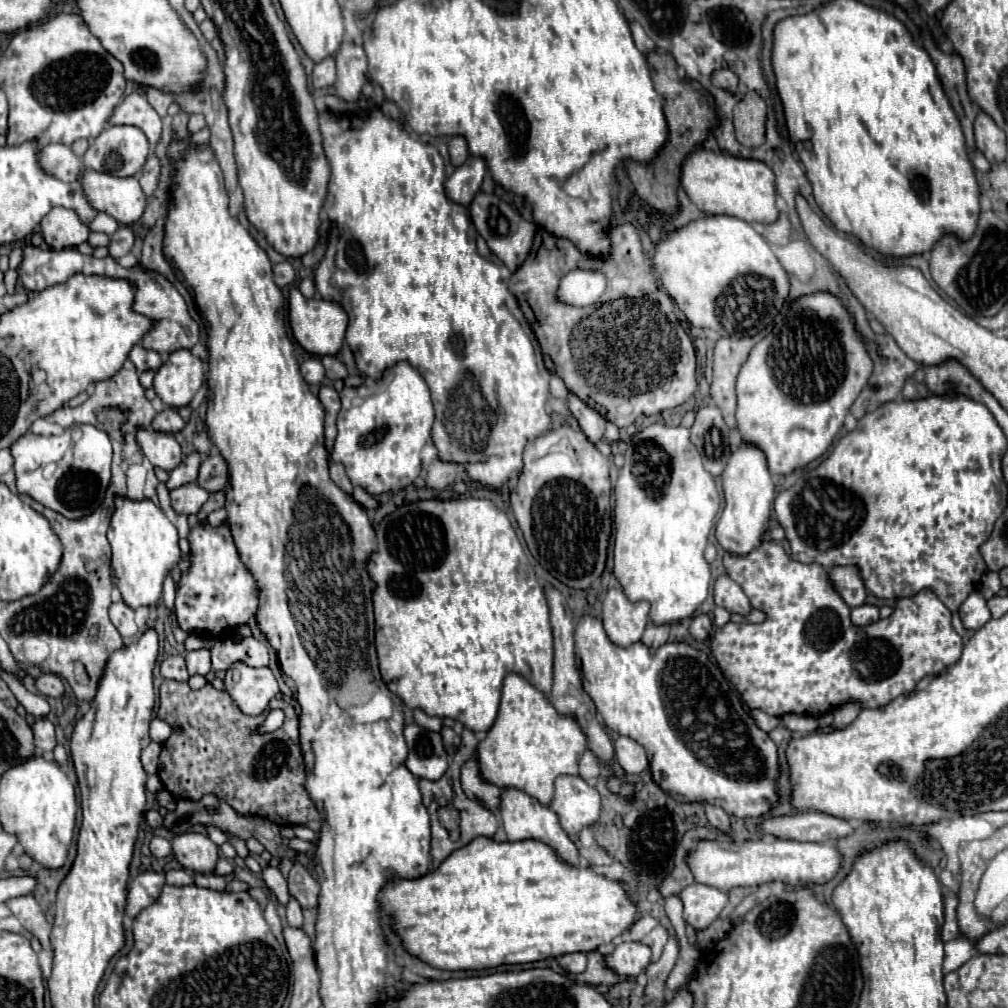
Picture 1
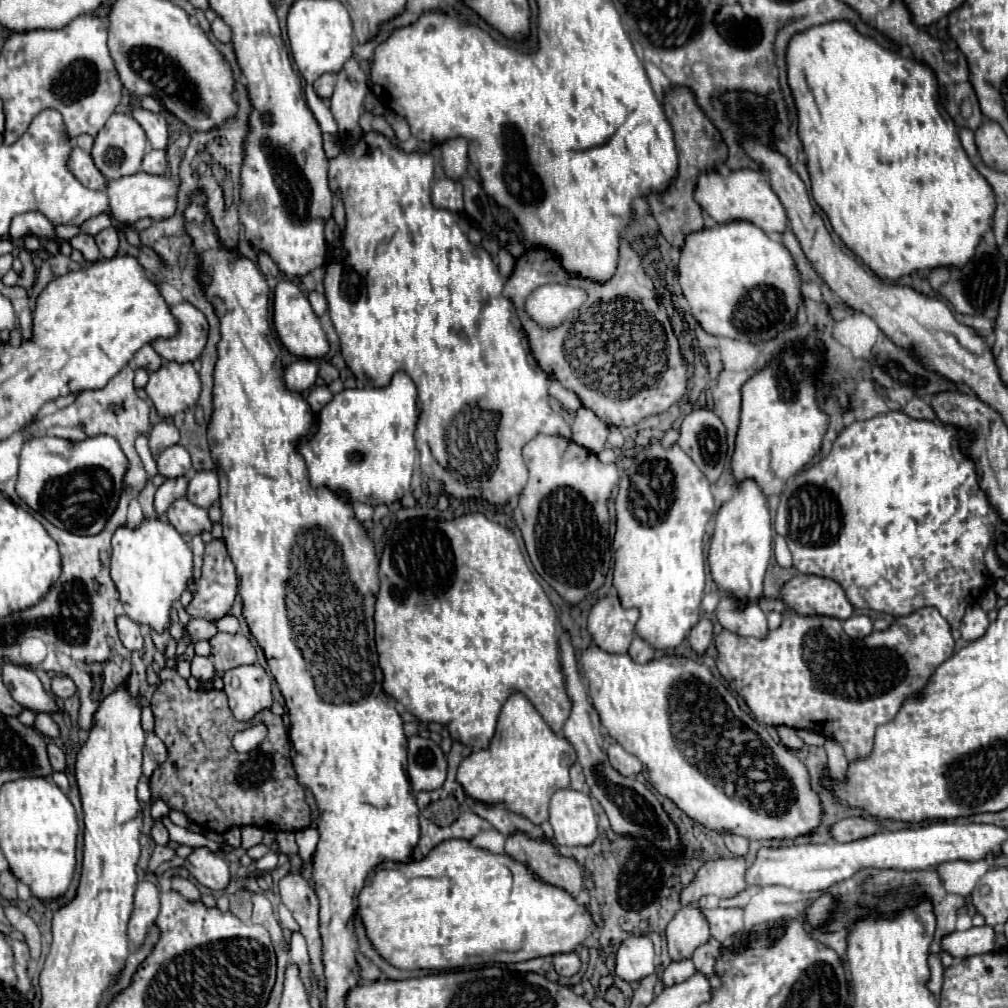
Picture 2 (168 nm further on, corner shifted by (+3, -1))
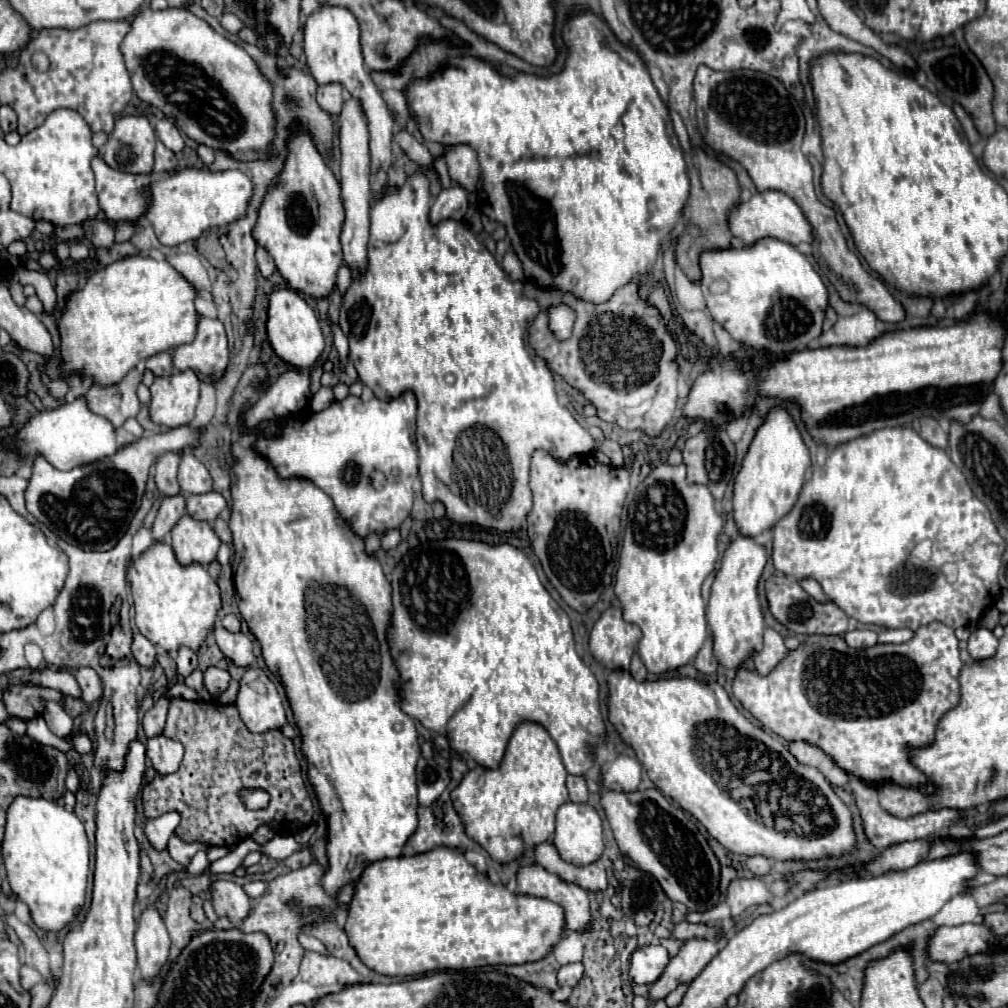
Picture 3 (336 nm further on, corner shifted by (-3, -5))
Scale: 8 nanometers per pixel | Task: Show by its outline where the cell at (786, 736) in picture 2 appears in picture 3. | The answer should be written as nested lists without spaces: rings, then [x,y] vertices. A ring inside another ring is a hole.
[[[791,742],[789,750],[801,764],[817,768],[833,786],[839,786],[839,788],[849,786],[849,774],[843,772],[821,748],[807,742]]]

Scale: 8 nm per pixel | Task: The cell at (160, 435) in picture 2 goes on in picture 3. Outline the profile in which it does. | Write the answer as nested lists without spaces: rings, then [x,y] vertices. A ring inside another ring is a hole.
[[[167,452],[155,464],[155,482],[157,482],[157,488],[161,490],[163,496],[177,496],[177,494],[181,494],[181,488],[177,484],[179,460],[181,460],[179,454]]]

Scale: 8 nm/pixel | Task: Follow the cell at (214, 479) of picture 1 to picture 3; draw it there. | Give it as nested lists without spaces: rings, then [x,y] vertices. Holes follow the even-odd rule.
[[[219,492],[187,496],[187,512],[189,512],[189,516],[193,516],[193,520],[213,522],[225,510],[225,506],[227,506],[227,502]]]

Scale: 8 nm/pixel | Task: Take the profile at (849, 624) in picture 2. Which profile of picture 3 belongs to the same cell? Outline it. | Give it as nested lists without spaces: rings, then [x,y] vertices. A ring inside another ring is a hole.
[[[853,630],[845,634],[845,642],[849,644],[849,648],[861,650],[861,648],[869,648],[877,644],[877,634],[873,630]]]

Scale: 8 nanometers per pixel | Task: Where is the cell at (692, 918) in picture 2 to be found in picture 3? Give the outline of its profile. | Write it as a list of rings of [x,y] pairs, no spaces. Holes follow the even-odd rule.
[[[687,940],[679,954],[667,964],[663,976],[649,986],[649,1000],[655,1004],[657,1000],[663,1000],[669,992],[673,992],[679,984],[693,982],[717,952],[717,940]]]

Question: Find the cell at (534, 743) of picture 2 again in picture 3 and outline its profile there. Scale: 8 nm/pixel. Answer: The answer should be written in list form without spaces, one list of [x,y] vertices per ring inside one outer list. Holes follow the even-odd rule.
[[[533,722],[515,728],[505,758],[497,770],[471,768],[461,784],[451,792],[453,806],[465,824],[465,832],[499,864],[507,864],[555,832],[555,812],[569,800],[565,788],[567,772],[561,754],[547,730]]]

